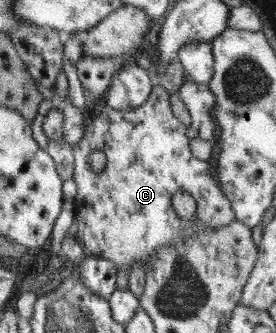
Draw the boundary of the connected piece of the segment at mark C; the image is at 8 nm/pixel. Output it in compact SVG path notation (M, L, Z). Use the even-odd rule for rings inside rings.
M159 85L151 92L149 100L137 108L117 110L107 104L98 117L88 121L85 136L75 145L65 140L64 116L61 109L51 108L43 120L43 132L47 134L47 138L51 138L53 143L64 144L74 160L71 179L76 184L74 227L78 238L89 254L115 262L118 268L127 270L129 275L137 262L143 260L146 264L149 263L159 248L179 245L181 240L185 240L181 215L172 203L175 193L185 190L196 198L199 217L195 221L195 234L197 230L219 230L237 221L233 203L215 178L213 166L193 155L190 138L186 132L187 126L175 116L171 108L171 95L165 87ZM96 150L105 153L106 157L106 164L100 172L95 172L93 166L89 165L91 153Z

